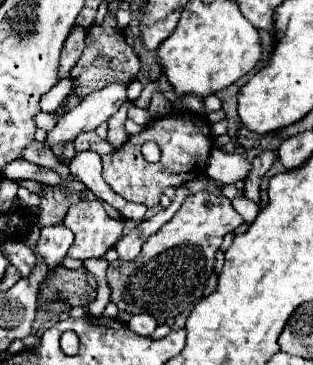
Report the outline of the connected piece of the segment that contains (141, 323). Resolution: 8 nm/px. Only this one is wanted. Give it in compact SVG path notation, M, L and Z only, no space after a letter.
M133 315L129 321L127 321L127 327L131 327L131 331L135 331L137 335L151 335L157 327L157 321L151 317L151 315Z

